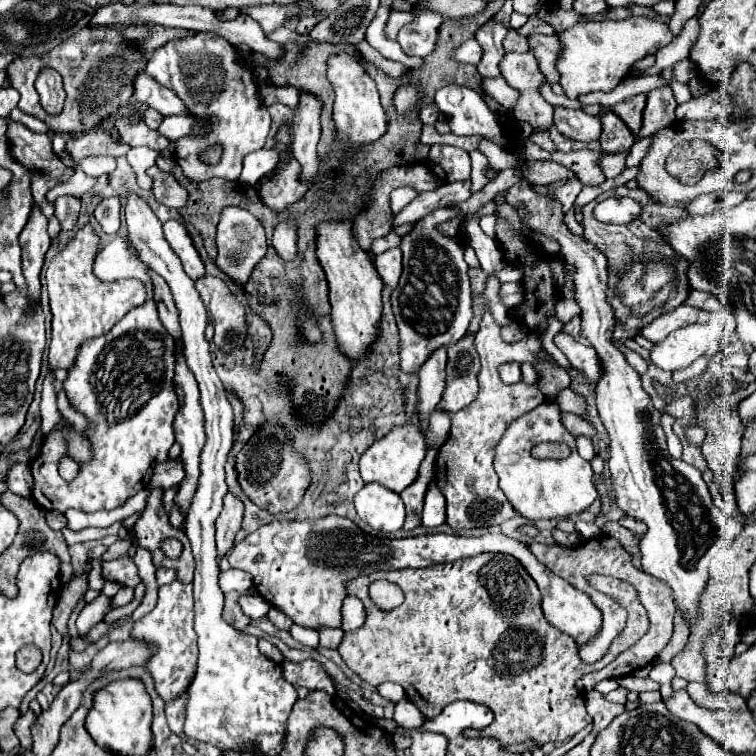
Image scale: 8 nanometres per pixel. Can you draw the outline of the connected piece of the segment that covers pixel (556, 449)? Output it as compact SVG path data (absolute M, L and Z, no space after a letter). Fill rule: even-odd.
M549 442L535 445L531 450L534 458L567 458L569 456L569 446L564 443Z

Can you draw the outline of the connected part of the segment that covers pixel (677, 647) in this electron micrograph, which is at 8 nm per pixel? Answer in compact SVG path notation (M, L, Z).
M680 611L675 612L673 635L665 649L659 654L659 660L661 662L670 663L684 648L688 641L689 634L689 624Z

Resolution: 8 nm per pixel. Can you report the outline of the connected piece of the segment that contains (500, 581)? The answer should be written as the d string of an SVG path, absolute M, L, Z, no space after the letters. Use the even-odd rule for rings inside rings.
M479 554L473 558L463 558L451 564L429 566L421 570L403 568L389 572L375 572L369 576L361 576L359 580L347 582L347 590L351 596L357 596L365 604L367 622L363 628L345 634L339 644L339 654L345 664L359 674L367 684L379 686L383 682L397 682L405 688L407 698L419 708L425 718L435 718L441 710L455 700L471 700L477 704L485 704L493 710L495 722L485 730L467 730L467 738L491 736L499 738L503 746L523 744L523 742L565 742L573 738L579 730L589 726L593 720L585 710L585 698L577 690L575 682L591 672L601 670L611 660L615 660L623 650L631 648L649 628L647 612L637 598L637 590L623 580L611 576L591 576L591 586L595 590L605 592L615 602L619 602L627 610L627 626L613 640L607 654L595 662L587 664L577 654L577 644L571 636L553 628L541 610L541 592L535 580L527 574L527 570L517 564L517 560L509 554ZM483 578L489 578L489 594ZM375 580L391 580L401 586L405 594L405 602L393 610L379 610L369 598L369 584Z

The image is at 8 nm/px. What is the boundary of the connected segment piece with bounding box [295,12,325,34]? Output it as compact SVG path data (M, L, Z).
M317 12L317 14L309 14L309 16L303 16L303 18L299 18L297 20L297 32L299 34L309 34L313 28L315 28L315 24L319 22L319 20L323 20L325 18L325 14L323 12Z

